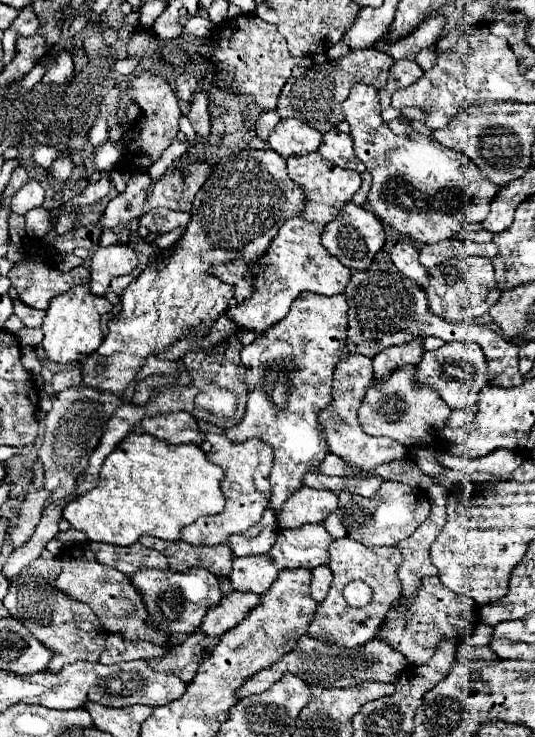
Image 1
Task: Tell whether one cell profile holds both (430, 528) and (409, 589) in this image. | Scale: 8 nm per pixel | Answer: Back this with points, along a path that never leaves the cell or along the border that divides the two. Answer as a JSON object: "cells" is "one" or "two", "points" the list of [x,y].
{"cells":"one","points":[[405,575]]}

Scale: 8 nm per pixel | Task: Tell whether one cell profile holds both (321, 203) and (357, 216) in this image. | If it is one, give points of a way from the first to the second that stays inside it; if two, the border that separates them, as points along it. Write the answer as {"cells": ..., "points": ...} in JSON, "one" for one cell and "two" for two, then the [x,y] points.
{"cells":"two","points":[[352,201],[348,202],[347,206],[344,206],[338,218],[325,227],[321,235],[323,246]]}

